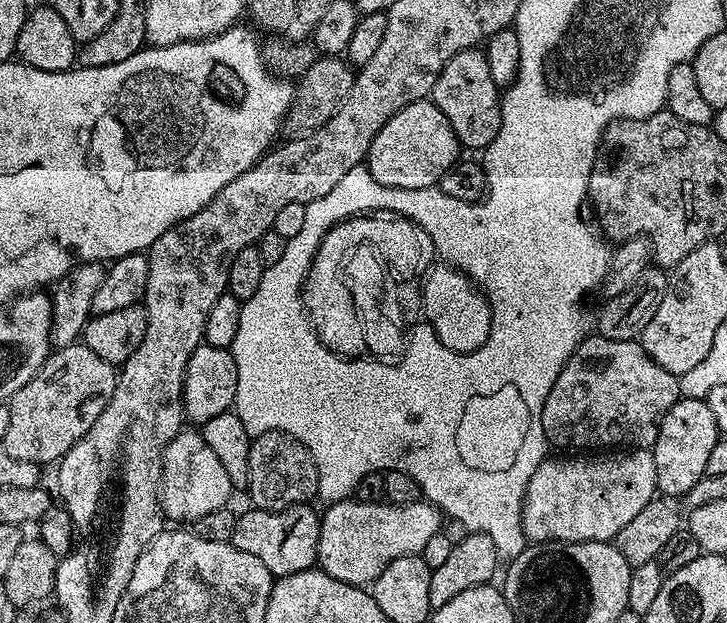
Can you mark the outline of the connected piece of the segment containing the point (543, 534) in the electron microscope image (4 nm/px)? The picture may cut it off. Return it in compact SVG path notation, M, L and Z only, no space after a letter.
M647 448L616 450L613 456L556 454L534 470L524 495L522 526L532 542L615 541L616 536L657 495L654 458Z

